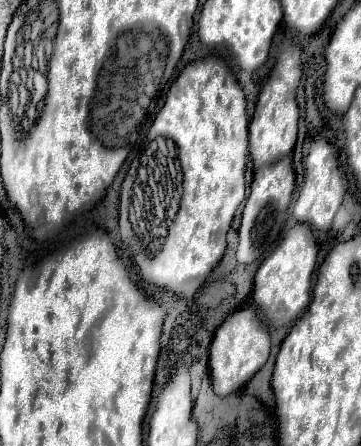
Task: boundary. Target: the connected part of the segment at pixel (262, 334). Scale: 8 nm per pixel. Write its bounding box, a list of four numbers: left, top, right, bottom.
[210,306,270,396]

